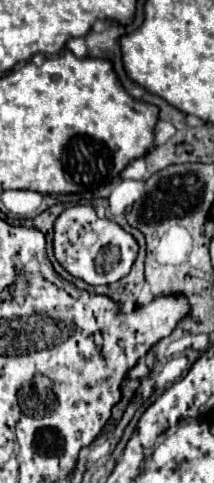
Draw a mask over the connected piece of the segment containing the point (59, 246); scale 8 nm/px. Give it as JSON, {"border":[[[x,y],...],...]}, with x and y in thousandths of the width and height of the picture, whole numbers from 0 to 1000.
{"border":[[[421,424],[318,429],[252,458],[252,528],[271,545],[355,578],[411,590],[514,590],[598,569],[645,524],[617,487],[505,453],[467,453]]]}

